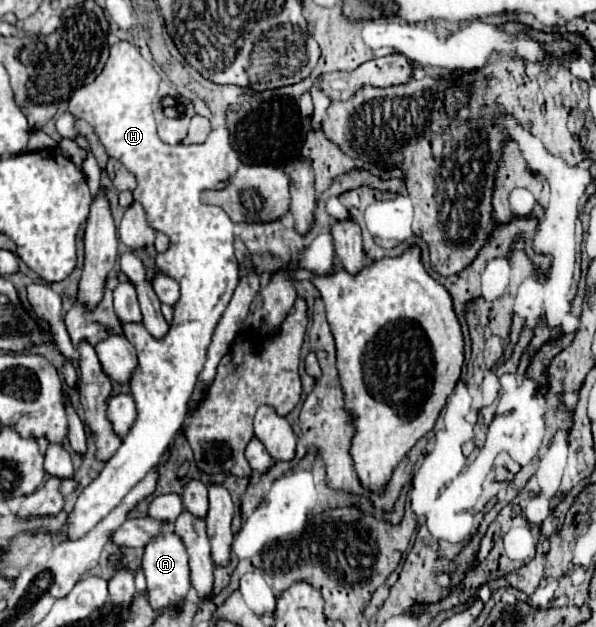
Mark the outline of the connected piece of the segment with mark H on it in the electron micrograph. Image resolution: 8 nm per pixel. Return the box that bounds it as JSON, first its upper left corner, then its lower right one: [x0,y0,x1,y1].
[67,40,241,538]

